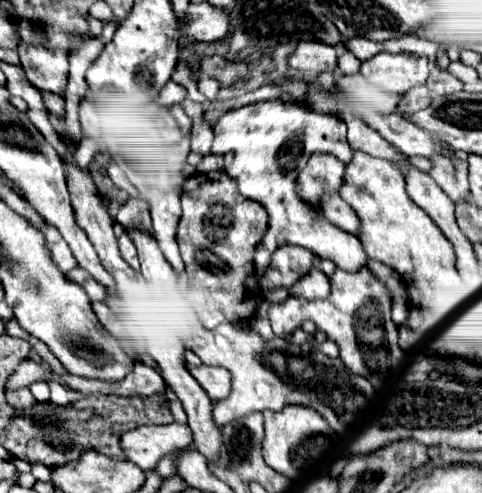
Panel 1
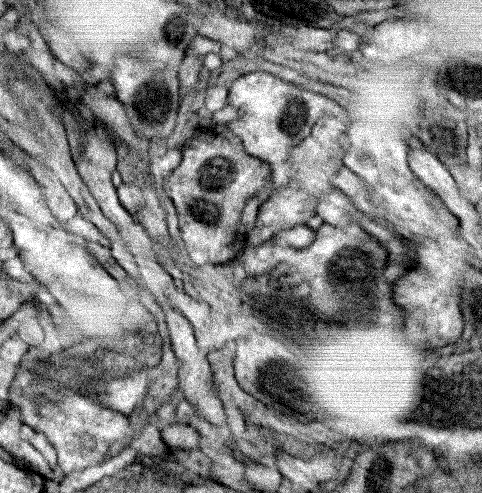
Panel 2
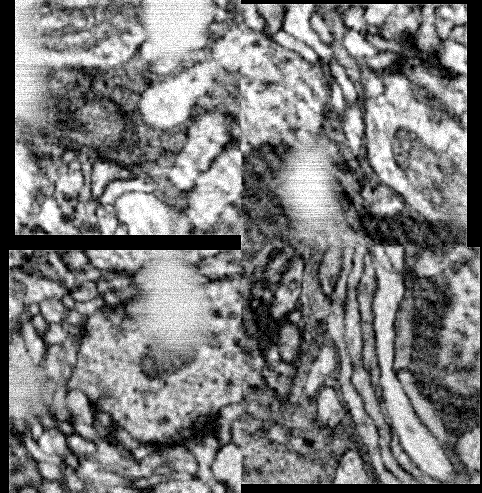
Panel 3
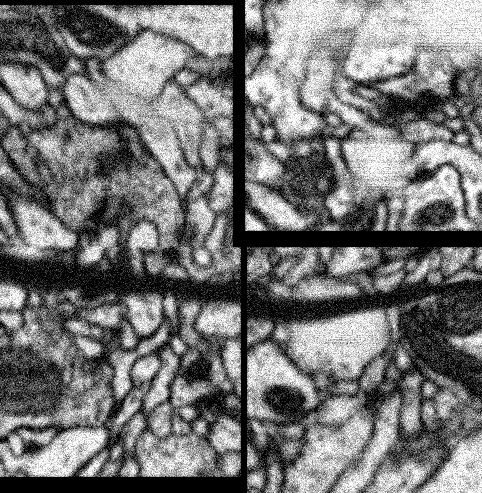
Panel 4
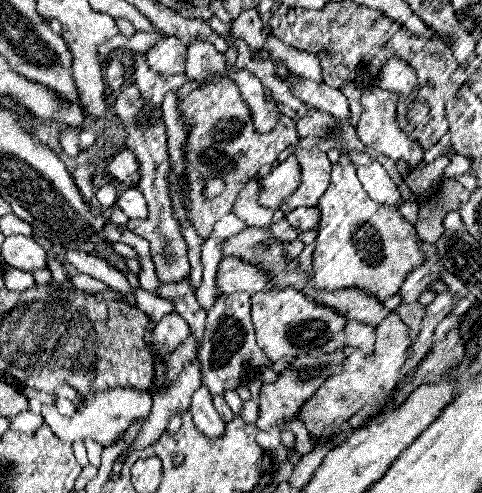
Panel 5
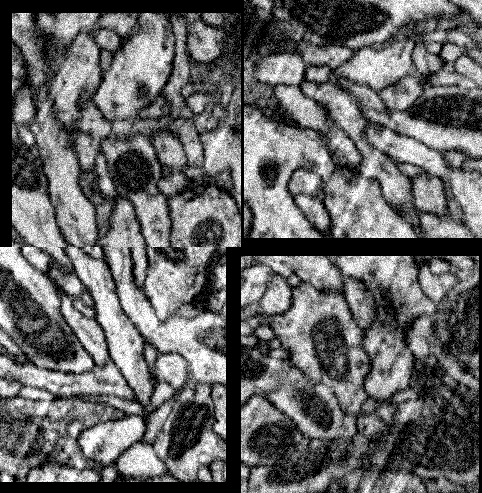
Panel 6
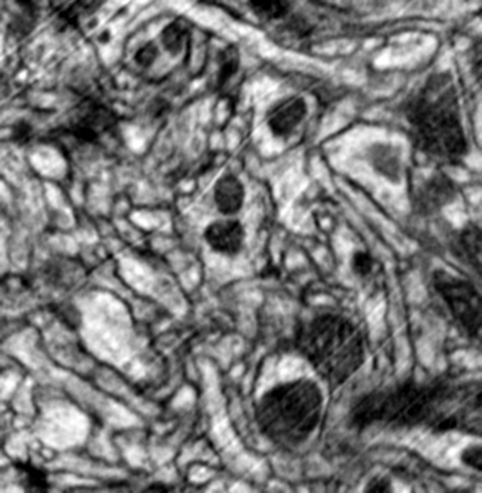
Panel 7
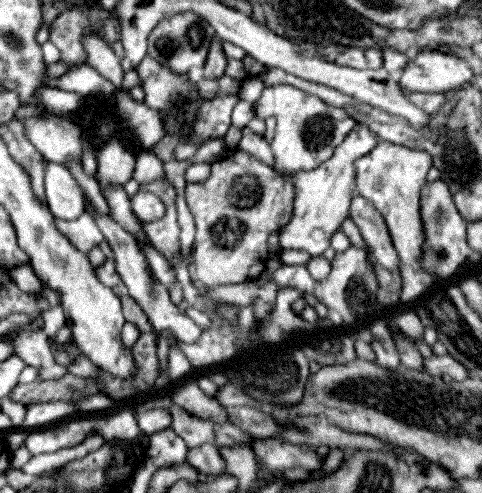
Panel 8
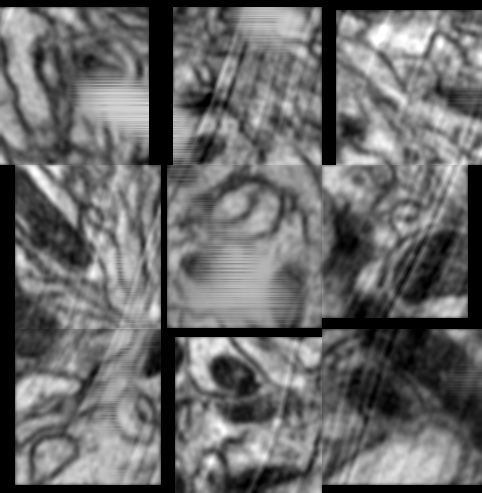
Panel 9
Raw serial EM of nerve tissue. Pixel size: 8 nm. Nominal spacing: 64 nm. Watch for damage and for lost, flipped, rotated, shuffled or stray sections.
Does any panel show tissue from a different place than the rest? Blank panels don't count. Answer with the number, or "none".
3

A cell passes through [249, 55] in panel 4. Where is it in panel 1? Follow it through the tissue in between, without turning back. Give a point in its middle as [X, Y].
[1, 30]

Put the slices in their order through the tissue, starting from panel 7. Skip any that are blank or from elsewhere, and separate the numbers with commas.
7, 8, 2, 1, 6, 9, 5, 4

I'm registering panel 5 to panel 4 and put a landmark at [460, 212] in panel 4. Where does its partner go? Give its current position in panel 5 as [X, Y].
[242, 129]

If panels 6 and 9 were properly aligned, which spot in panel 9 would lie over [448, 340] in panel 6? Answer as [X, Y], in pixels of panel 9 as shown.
[403, 281]

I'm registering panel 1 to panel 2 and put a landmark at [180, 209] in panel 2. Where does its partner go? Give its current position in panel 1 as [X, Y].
[189, 264]

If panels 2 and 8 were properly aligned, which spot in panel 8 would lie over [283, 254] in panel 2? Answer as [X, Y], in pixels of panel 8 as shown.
[305, 283]

